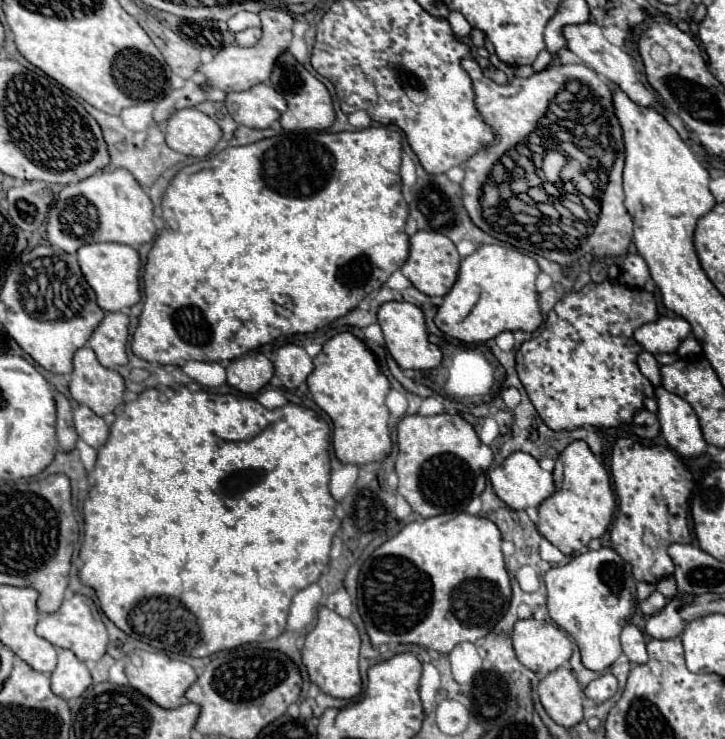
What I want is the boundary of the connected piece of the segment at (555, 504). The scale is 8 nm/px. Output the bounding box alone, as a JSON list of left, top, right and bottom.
[538,441,616,555]

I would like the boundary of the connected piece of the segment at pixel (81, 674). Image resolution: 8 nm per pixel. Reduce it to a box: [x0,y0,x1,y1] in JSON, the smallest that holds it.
[52,647,92,699]

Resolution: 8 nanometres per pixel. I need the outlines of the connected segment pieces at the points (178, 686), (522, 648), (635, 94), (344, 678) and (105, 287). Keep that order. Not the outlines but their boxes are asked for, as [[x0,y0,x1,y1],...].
[[126,649,196,709],[512,621,572,673],[564,23,656,109],[302,607,362,699],[78,243,140,311]]

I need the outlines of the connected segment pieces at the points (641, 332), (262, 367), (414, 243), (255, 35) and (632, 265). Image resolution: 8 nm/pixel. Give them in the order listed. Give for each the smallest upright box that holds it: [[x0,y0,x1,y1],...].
[[634,317,690,355],[226,351,274,395],[402,231,460,297],[236,29,260,47],[618,253,650,287]]

